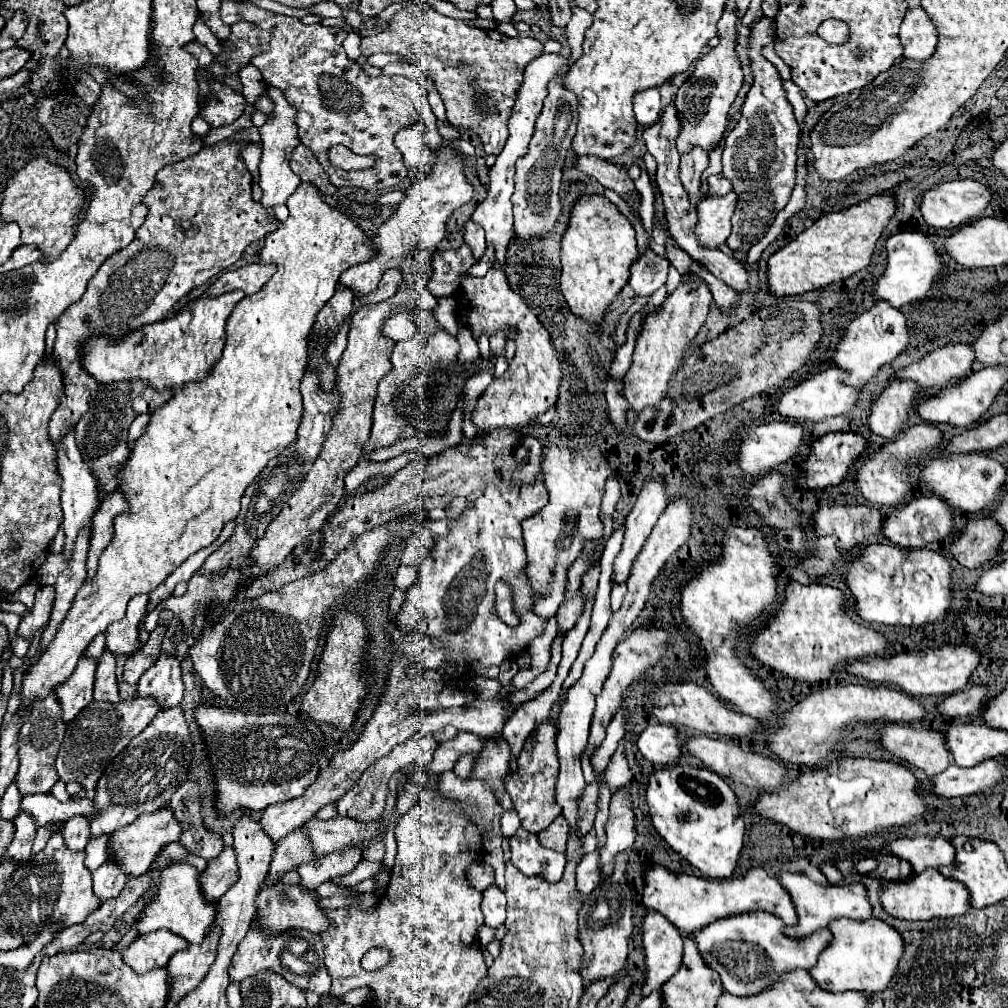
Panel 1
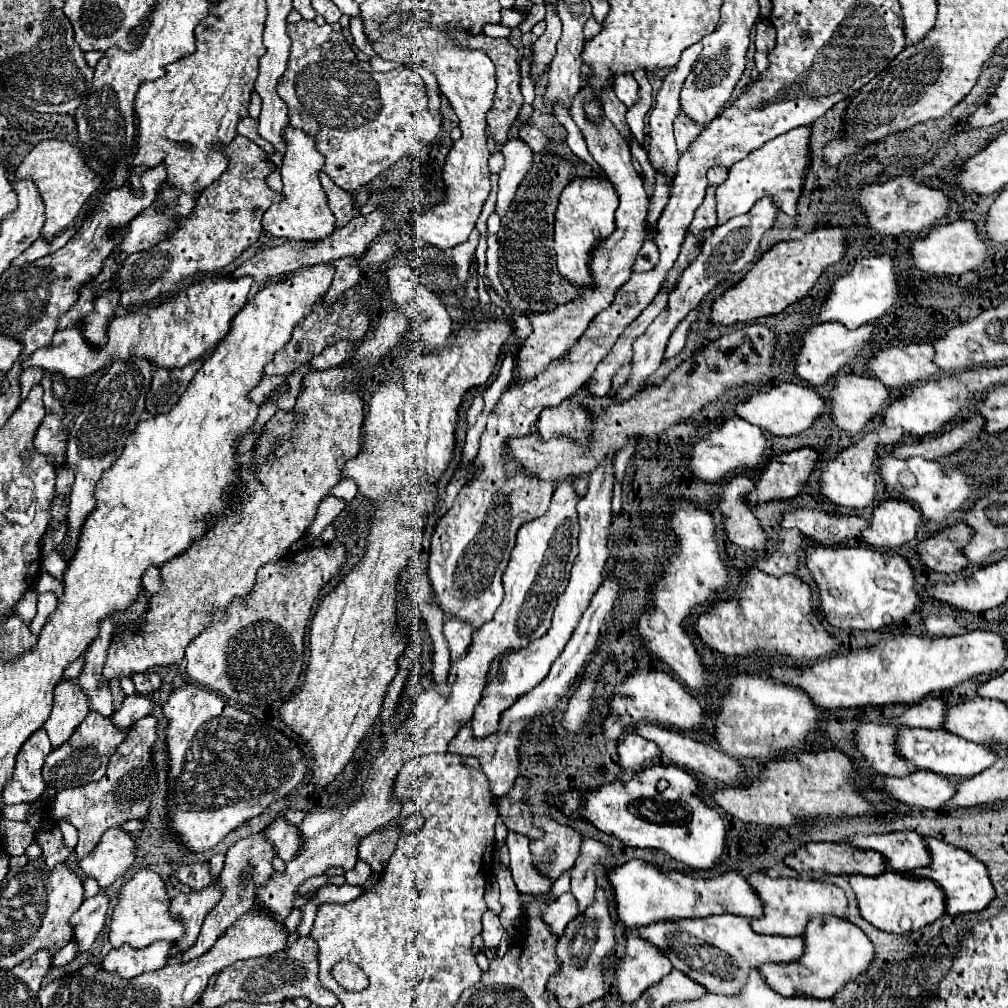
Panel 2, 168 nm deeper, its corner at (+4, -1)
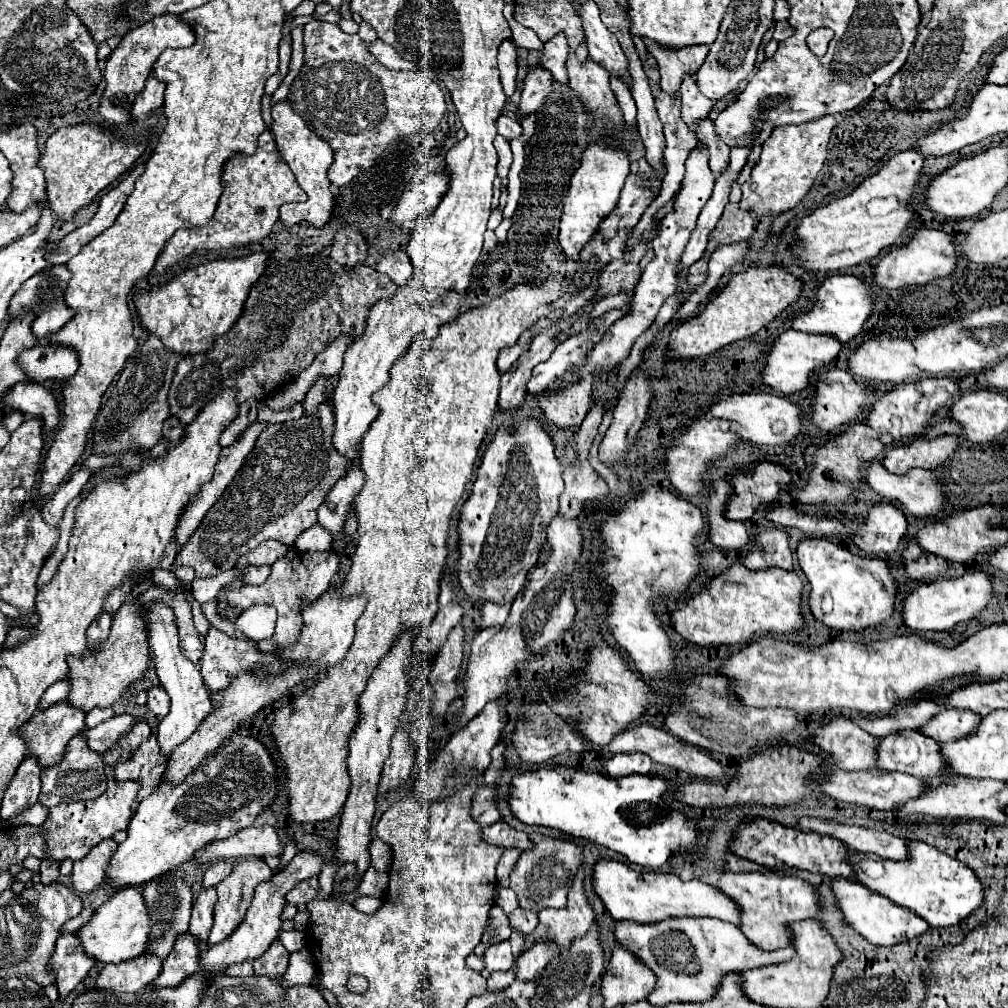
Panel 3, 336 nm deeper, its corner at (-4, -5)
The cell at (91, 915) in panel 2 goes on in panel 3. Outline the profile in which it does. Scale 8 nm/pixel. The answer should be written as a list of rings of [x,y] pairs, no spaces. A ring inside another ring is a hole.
[[[67,932],[57,938],[57,950],[49,968],[57,972],[55,984],[61,998],[67,996],[93,966],[93,958],[89,958],[89,954],[81,954],[81,946],[77,946],[77,932]]]

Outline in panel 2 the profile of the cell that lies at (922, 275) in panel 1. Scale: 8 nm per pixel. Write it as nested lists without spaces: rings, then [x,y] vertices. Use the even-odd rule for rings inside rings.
[[[875,256],[859,260],[851,272],[835,278],[825,302],[819,308],[817,324],[841,322],[849,330],[855,330],[871,320],[877,320],[893,306],[897,300],[897,278],[895,278],[895,260],[891,256]]]

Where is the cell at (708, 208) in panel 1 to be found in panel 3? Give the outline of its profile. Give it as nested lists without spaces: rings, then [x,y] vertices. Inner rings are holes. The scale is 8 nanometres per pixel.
[[[825,116],[799,126],[779,126],[765,140],[759,162],[753,166],[751,176],[741,184],[743,196],[739,208],[751,212],[753,216],[777,216],[795,208],[817,178],[823,162],[827,158],[827,142],[833,126],[837,124],[835,116]]]

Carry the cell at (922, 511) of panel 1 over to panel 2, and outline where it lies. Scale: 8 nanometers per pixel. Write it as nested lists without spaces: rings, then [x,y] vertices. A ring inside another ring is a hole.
[[[883,500],[873,510],[871,524],[861,532],[863,540],[869,542],[875,548],[897,548],[905,542],[911,542],[915,538],[917,526],[921,526],[921,512],[915,510],[905,500]]]

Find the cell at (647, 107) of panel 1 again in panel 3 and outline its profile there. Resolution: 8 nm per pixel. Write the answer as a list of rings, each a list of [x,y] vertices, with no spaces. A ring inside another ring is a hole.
[[[583,2],[583,8],[579,10],[583,16],[583,30],[587,36],[587,46],[589,46],[589,56],[595,62],[601,62],[605,70],[623,80],[627,88],[631,88],[631,74],[627,70],[629,62],[617,42],[617,38],[605,28],[605,24],[599,18],[599,8],[595,2]]]

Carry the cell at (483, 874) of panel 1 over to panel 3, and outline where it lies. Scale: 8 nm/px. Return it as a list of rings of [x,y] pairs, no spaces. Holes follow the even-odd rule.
[[[493,906],[491,908],[491,920],[485,928],[485,934],[483,934],[481,942],[485,946],[491,946],[491,944],[497,944],[501,940],[507,940],[509,934],[511,934],[511,924],[509,924],[507,914],[499,906]]]

